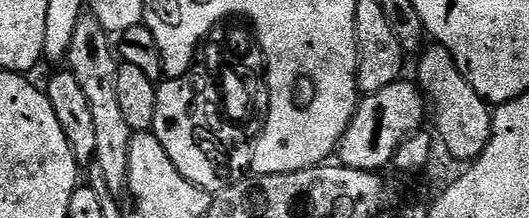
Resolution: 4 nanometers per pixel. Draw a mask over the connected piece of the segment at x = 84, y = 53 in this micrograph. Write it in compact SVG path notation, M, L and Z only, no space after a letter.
M82 16L76 23L76 35L72 35L68 69L76 75L88 104L92 107L92 124L96 127L96 166L98 165L98 173L106 184L105 192L122 195L125 194L128 183L128 147L132 130L120 111L120 98L116 95L119 64L115 46L104 27L100 27L94 16Z

